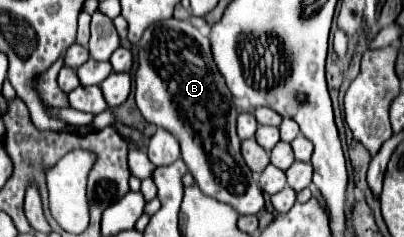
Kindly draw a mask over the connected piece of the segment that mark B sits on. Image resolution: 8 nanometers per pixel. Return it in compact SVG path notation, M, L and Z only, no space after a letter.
M165 19L145 29L141 41L137 43L135 103L149 123L167 129L177 137L181 145L181 157L203 193L231 205L239 215L257 215L263 209L263 193L241 157L241 139L235 133L237 109L233 105L233 97L225 85L225 79L221 77L221 73L217 73L217 67L213 65L209 39L201 35L189 21Z

